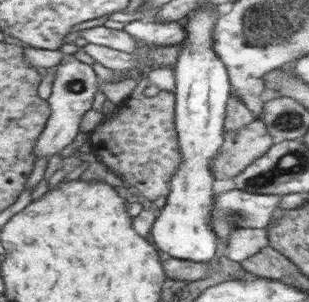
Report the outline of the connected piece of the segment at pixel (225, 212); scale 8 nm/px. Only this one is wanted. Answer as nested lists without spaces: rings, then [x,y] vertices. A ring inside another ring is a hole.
[[[237,188],[220,192],[215,196],[215,206],[213,206],[213,212],[211,212],[211,215],[213,215],[211,228],[227,246],[233,229],[266,228],[271,223],[273,214],[281,210],[279,209],[281,200],[283,200],[283,196],[278,194],[251,194],[251,192],[245,192]]]

